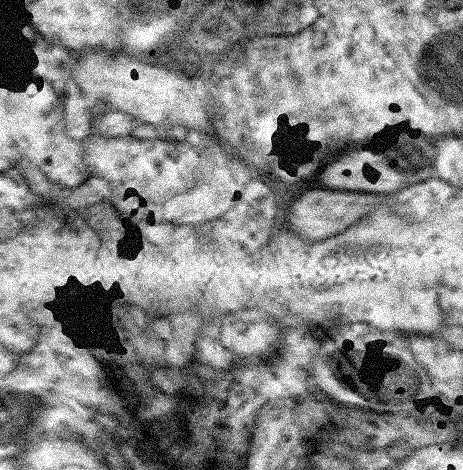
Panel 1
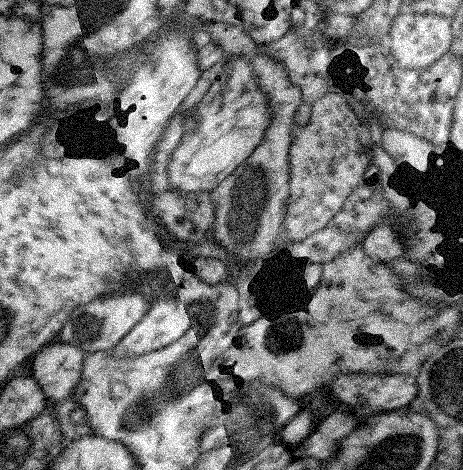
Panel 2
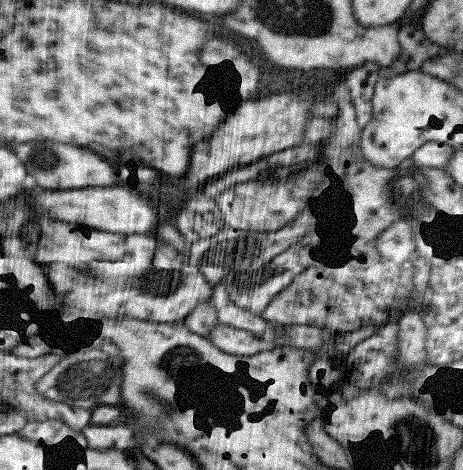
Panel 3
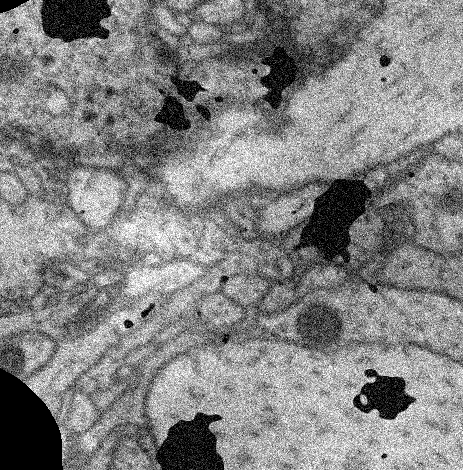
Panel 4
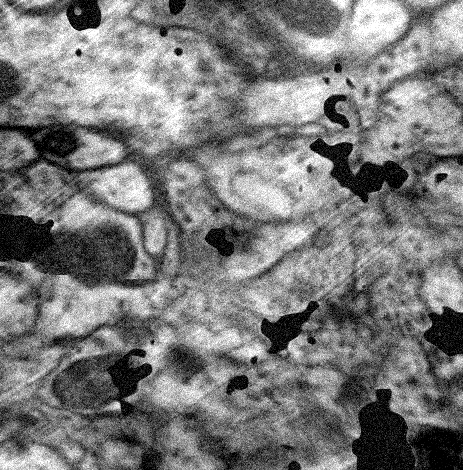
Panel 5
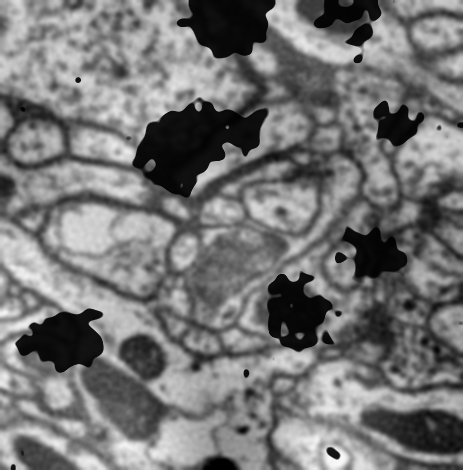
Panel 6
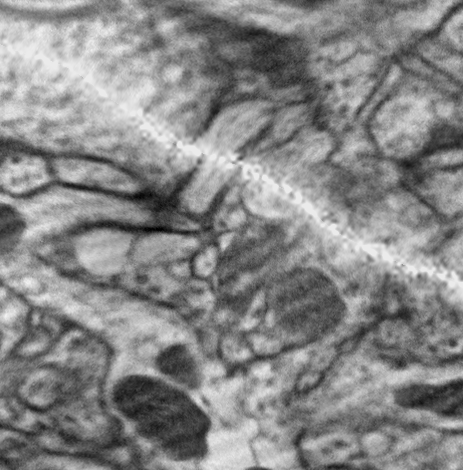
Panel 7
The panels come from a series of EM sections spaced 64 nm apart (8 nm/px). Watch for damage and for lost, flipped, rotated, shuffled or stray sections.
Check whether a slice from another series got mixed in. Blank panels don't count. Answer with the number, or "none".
4

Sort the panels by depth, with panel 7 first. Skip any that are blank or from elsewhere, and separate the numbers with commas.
7, 6, 3, 2, 5, 1

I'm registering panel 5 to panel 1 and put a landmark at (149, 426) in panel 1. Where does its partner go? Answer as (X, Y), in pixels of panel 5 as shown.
(336, 418)

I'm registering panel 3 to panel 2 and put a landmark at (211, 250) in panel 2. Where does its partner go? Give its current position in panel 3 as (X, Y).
(182, 251)

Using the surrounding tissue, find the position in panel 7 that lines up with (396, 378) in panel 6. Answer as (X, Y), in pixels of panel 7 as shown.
(421, 353)

